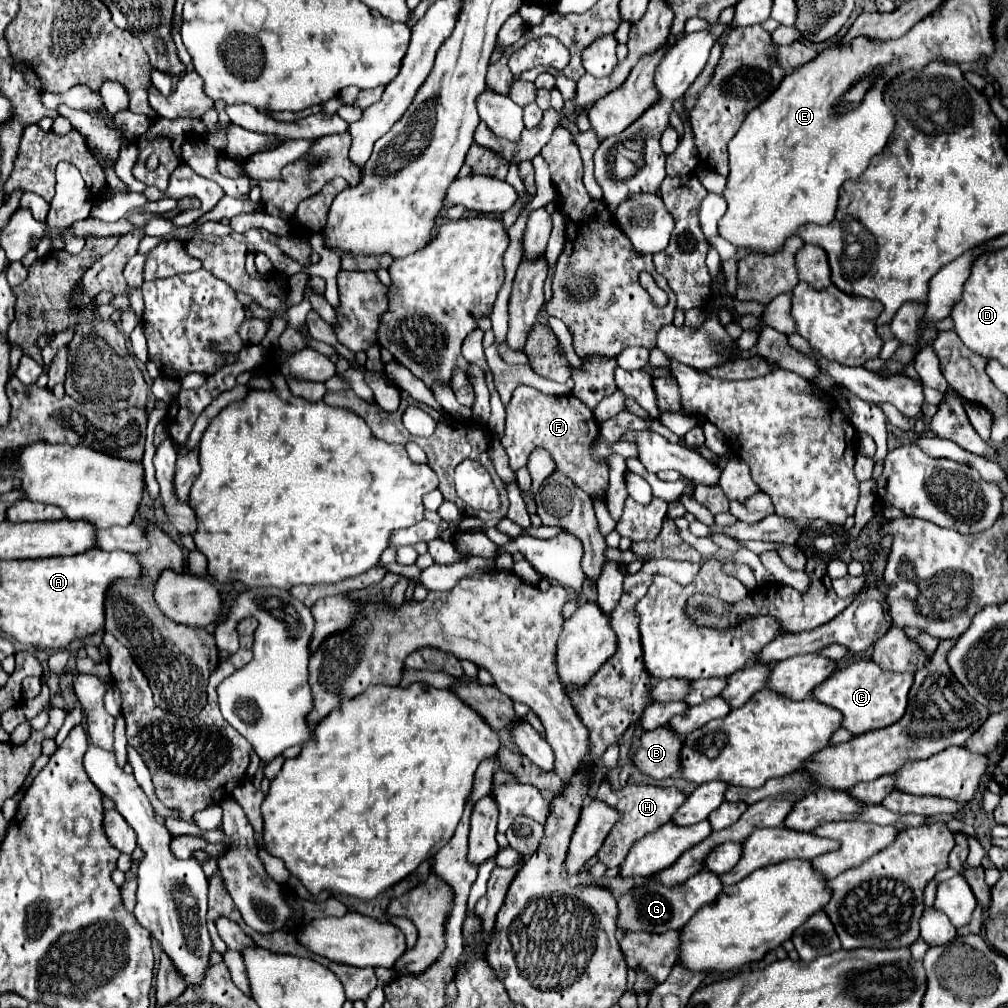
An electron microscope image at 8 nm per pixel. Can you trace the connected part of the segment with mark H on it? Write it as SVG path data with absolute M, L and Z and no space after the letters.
M627 785L623 789L605 789L603 793L597 795L597 799L605 801L609 807L617 809L619 815L621 815L621 819L615 823L615 827L611 829L611 833L607 835L603 847L597 853L599 861L607 869L611 869L611 867L617 867L625 859L629 847L635 841L639 841L647 833L653 833L661 825L665 825L687 797L681 791L673 789L673 787L665 789L665 787L653 787L653 785Z

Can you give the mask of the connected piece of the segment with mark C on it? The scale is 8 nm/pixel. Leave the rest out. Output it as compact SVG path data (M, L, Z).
M857 661L835 671L829 679L819 683L813 691L813 697L843 713L841 727L847 729L851 735L867 733L873 729L889 727L901 719L907 707L907 695L913 685L913 673L891 673L881 671L873 661Z

